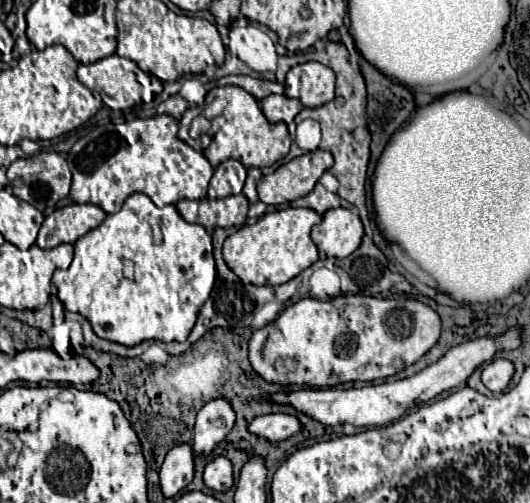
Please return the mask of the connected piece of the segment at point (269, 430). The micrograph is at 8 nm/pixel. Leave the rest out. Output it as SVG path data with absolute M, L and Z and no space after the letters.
M267 414L253 420L253 424L249 426L249 432L265 436L271 442L279 442L297 434L301 428L303 424L299 422L299 418L291 414Z

